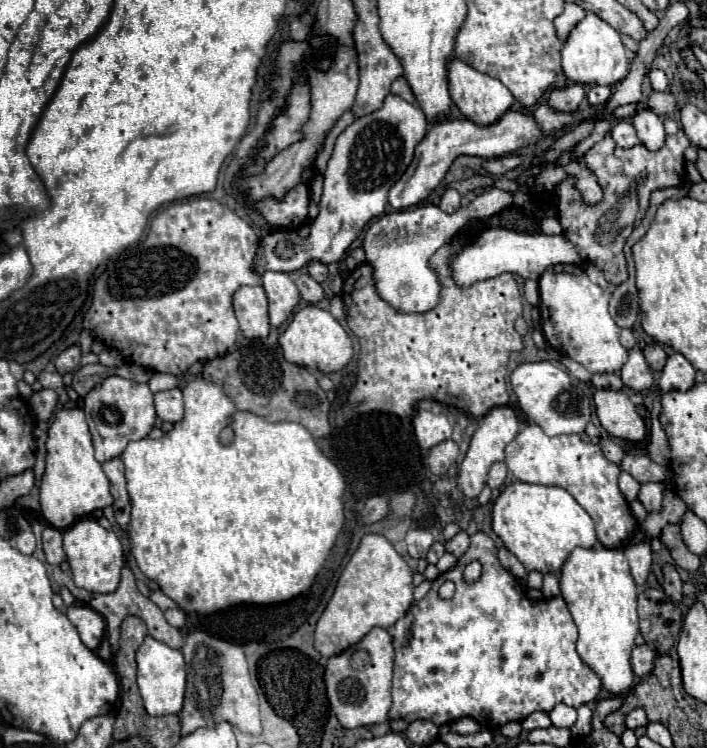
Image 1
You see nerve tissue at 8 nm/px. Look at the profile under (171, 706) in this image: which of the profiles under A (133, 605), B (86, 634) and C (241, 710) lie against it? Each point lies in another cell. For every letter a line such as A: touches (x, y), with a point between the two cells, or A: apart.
A: touches (164, 642)
B: apart
C: touches (185, 680)

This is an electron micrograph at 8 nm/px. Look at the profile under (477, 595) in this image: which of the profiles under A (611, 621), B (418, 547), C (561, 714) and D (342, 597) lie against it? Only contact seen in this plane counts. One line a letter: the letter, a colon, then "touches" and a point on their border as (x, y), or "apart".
A: touches (576, 642)
B: apart
C: touches (563, 703)
D: touches (401, 617)

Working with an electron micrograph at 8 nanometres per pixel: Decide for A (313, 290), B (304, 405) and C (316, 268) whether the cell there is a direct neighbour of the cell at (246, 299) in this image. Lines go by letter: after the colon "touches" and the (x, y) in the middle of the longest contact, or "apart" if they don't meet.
A: apart
B: touches (254, 338)
C: apart

